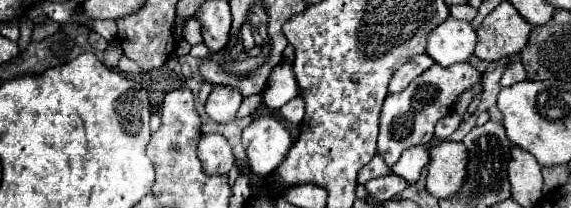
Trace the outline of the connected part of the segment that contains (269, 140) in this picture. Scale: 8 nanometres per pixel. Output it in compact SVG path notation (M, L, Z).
M273 113L255 117L243 131L243 147L247 151L251 171L255 175L273 173L291 149L291 135Z

